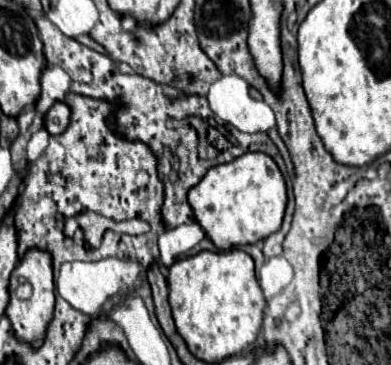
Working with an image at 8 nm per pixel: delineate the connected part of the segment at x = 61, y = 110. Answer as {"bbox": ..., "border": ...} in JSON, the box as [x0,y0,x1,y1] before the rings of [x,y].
{"bbox":[45,101,71,135],"border":[[[63,101],[55,103],[45,115],[45,127],[49,129],[49,133],[51,135],[63,133],[69,125],[69,115],[71,115],[71,109],[67,103],[63,103]]]}

